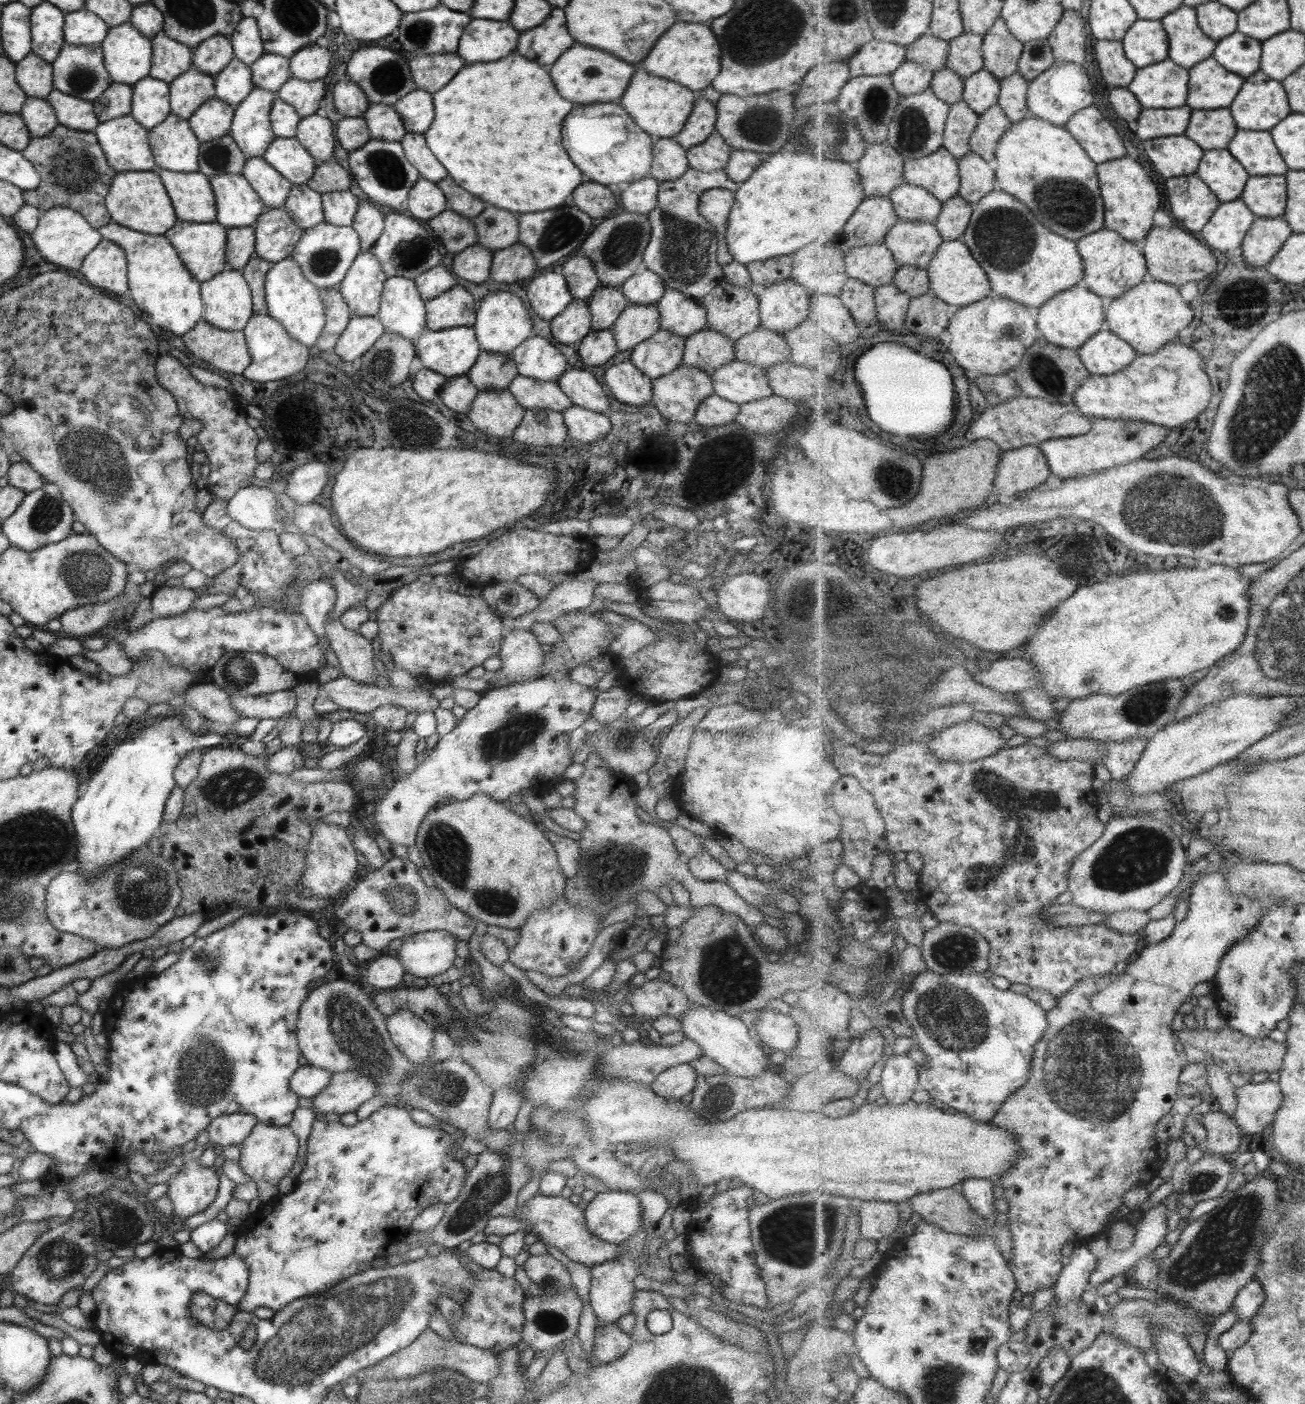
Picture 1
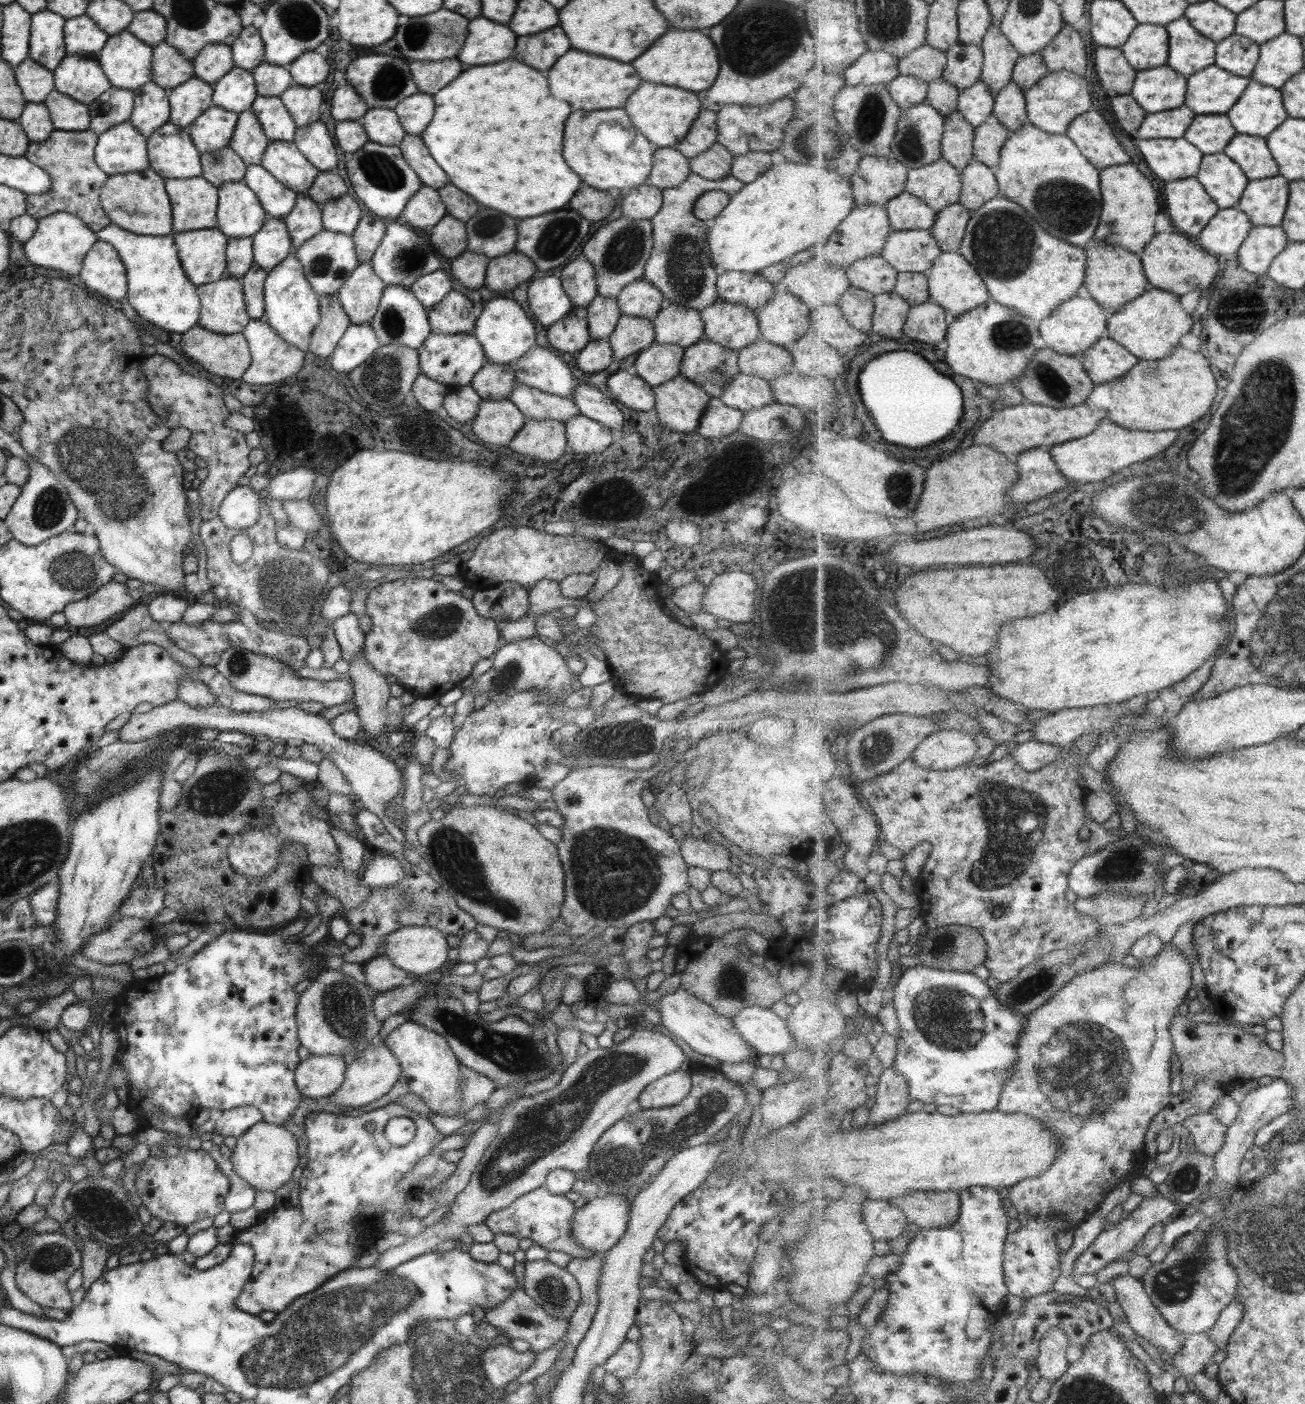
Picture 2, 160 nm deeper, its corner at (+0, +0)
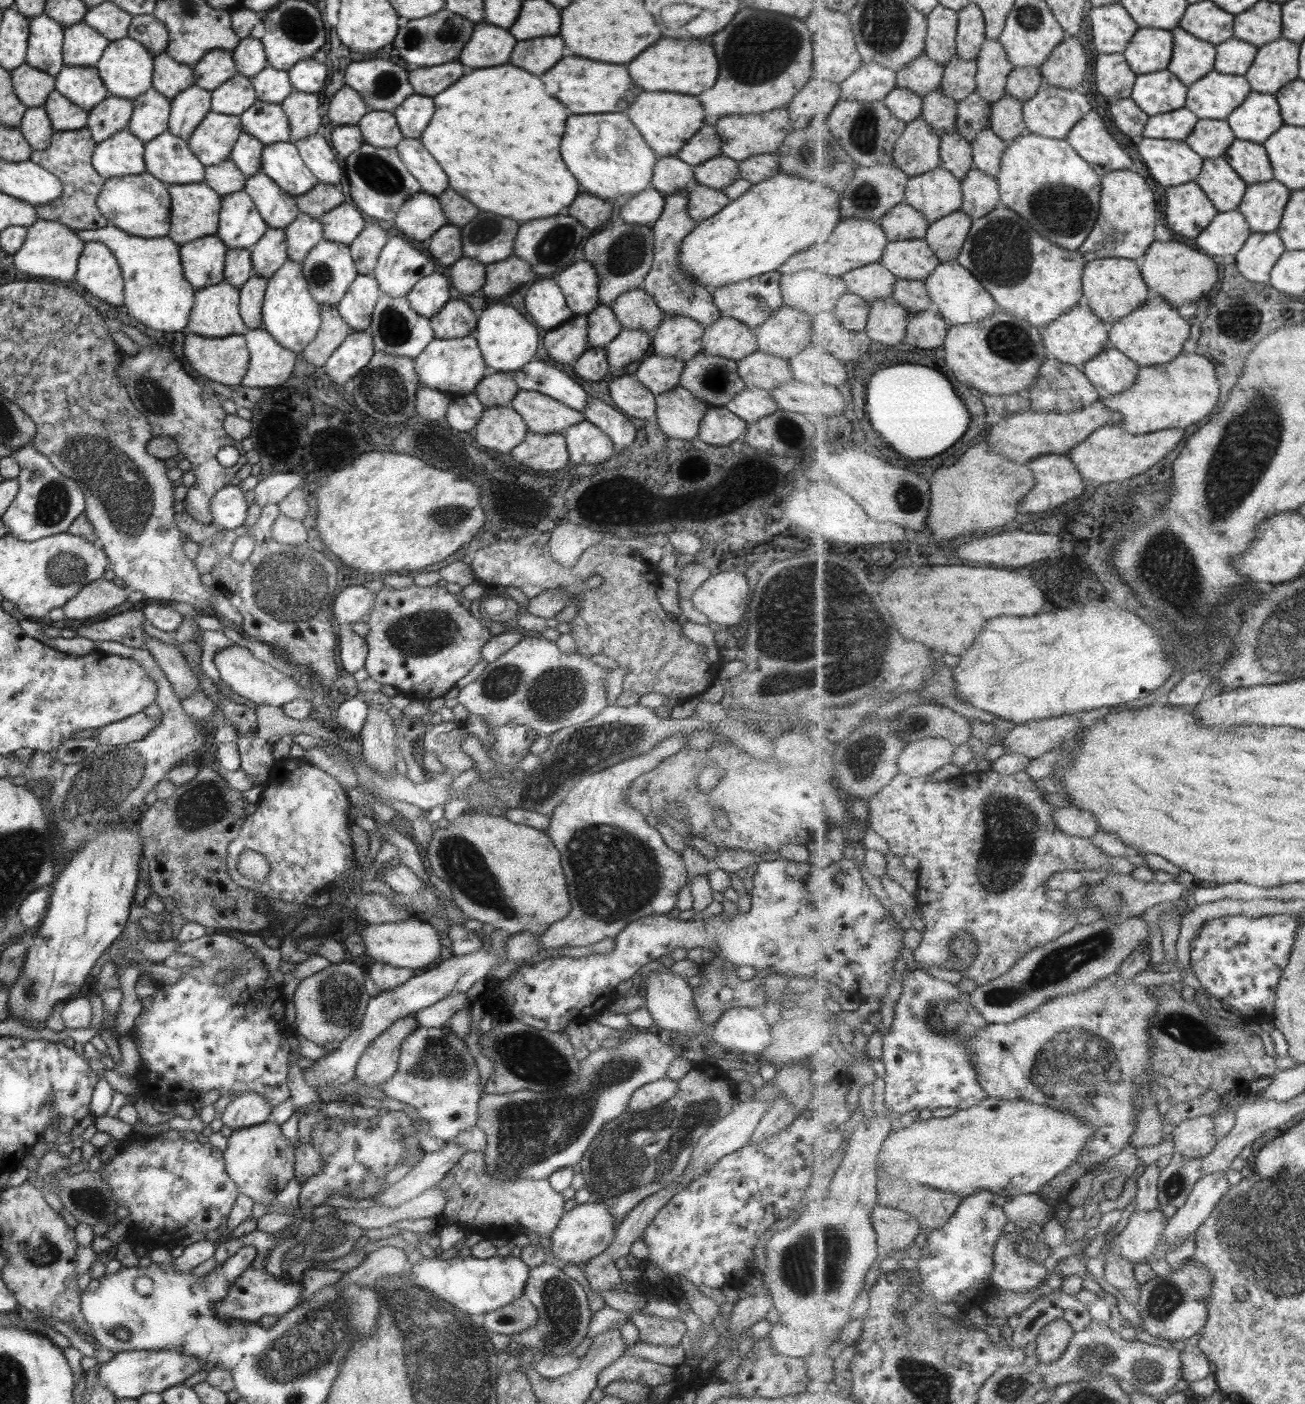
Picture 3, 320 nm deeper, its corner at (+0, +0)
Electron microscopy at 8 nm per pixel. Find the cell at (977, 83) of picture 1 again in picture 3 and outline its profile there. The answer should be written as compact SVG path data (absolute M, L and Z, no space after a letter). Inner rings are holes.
M977 92L971 93L965 100L958 101L958 117L956 129L969 142L976 140L977 136L990 124L992 105Z

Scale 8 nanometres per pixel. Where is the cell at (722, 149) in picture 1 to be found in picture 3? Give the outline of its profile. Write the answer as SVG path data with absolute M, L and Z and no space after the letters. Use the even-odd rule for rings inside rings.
M719 154L692 167L695 184L721 191L740 179L738 163Z

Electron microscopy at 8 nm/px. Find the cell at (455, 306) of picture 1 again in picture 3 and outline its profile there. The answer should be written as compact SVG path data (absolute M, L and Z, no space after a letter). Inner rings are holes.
M450 299L443 308L429 318L431 330L437 340L451 340L473 333L477 317L461 300Z

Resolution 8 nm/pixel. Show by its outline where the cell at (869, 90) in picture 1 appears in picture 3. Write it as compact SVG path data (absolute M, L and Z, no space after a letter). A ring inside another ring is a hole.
M840 100L832 110L832 114L825 121L830 128L828 137L835 138L841 146L853 157L853 160L860 166L877 166L879 164L891 164L894 162L894 148L897 141L904 134L908 123L897 118L892 109L883 100L873 102L859 102L858 100Z

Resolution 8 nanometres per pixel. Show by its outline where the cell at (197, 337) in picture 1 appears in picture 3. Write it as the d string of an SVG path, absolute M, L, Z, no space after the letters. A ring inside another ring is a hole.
M187 333L183 340L183 356L194 372L223 386L237 386L248 369L248 350L242 333L222 337L203 337Z

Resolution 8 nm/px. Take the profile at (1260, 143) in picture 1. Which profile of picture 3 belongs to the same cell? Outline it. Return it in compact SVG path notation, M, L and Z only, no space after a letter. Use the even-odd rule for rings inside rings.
M1236 139L1224 157L1248 185L1274 179L1274 168L1264 143Z

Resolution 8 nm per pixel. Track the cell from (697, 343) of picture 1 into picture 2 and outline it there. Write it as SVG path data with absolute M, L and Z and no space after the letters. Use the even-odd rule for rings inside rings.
M698 340L684 348L680 375L691 380L710 397L719 398L724 386L739 373L737 352L711 340Z

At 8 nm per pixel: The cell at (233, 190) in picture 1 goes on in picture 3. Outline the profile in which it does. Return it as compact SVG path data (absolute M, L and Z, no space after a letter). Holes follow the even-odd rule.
M244 190L221 196L215 235L227 248L250 249L267 229Z

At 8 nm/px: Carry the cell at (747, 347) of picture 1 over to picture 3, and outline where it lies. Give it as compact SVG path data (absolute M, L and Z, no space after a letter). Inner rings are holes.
M753 351L749 356L736 361L736 372L744 382L744 388L760 388L771 391L790 380L787 360Z

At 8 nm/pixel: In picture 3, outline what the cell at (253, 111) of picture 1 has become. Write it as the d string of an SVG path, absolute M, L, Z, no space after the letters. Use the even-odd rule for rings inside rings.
M241 132L235 141L228 159L243 173L247 179L260 171L261 149L264 147L256 138Z

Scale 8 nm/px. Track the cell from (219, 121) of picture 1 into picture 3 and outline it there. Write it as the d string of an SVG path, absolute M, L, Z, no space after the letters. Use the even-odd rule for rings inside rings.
M209 111L185 141L204 167L213 166L228 159L241 132L238 116Z

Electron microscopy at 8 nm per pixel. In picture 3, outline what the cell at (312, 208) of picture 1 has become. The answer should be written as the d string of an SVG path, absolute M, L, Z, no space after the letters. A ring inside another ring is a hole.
M300 212L297 218L285 227L284 239L288 260L301 265L309 251L322 239L321 224L318 219Z

